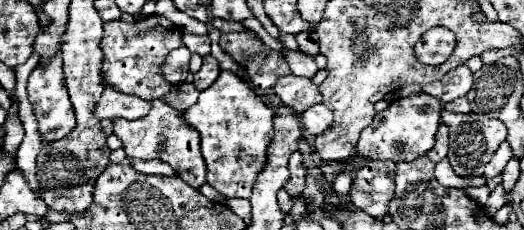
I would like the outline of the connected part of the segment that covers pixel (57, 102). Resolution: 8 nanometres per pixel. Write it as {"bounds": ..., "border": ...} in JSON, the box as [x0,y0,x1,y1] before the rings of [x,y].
{"bounds":[28,52,76,142],"border":[[[60,52],[48,62],[48,66],[38,64],[34,68],[34,72],[28,78],[28,98],[34,106],[34,114],[38,118],[38,132],[44,142],[60,140],[60,138],[68,136],[68,132],[72,132],[72,128],[76,126],[76,116],[74,116],[74,108],[72,108],[72,102],[68,98],[68,90],[64,84]]]}

